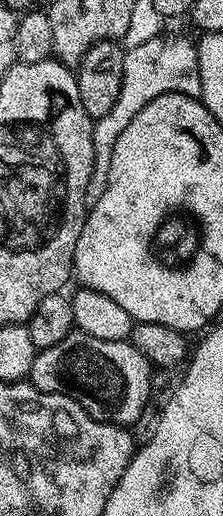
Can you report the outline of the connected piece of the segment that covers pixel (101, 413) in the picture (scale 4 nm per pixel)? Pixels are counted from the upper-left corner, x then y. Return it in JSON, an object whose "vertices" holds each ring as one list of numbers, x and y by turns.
{"vertices":[[73,330,57,345,37,351,32,367,30,383,43,392,57,392,63,396,74,398,86,410,88,416,107,424,132,426,142,414,152,395,152,379,154,366,127,339,106,341,94,338,79,330]]}

